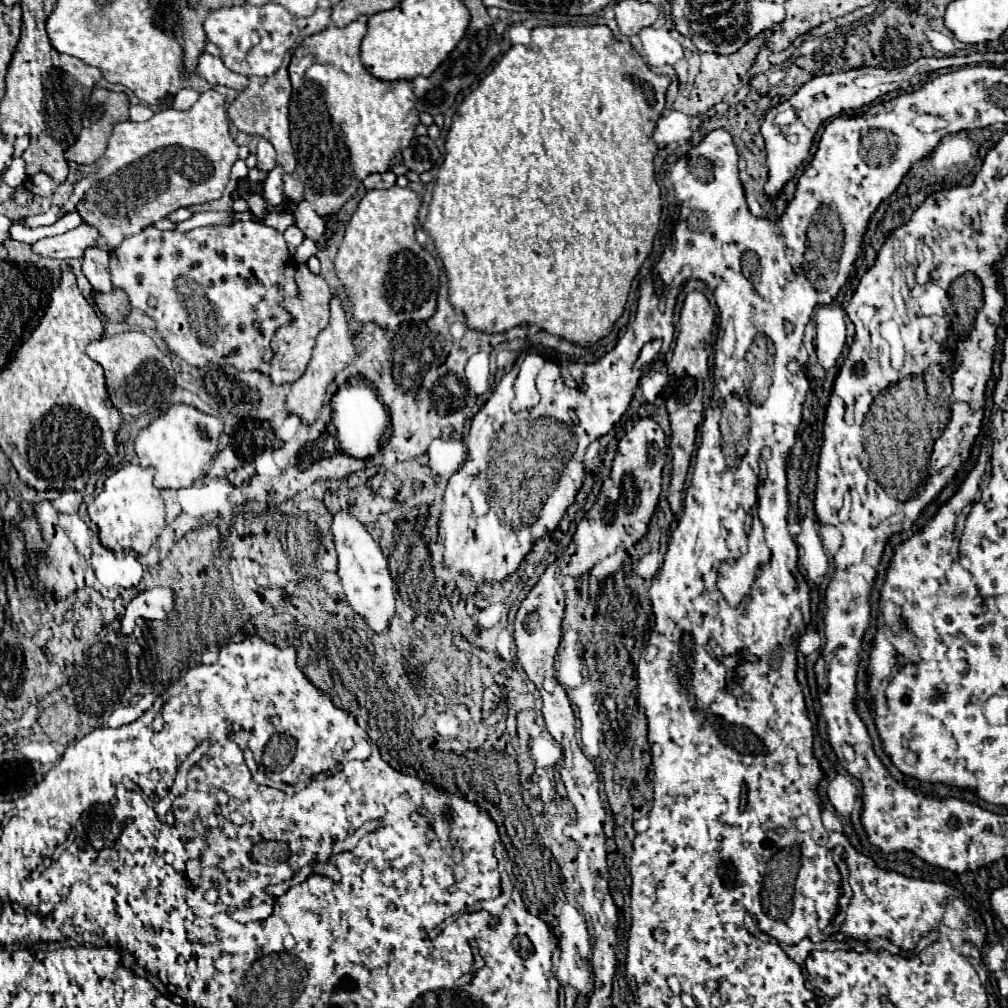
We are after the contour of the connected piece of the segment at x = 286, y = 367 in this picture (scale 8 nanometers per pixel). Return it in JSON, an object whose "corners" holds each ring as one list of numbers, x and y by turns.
{"corners":[[305,264,297,266,295,280,297,280,297,286,301,288,301,296,293,298,293,300,285,300,285,308,289,308,289,312,293,312,293,322,289,322,285,328,279,328,273,336,275,356,269,362,269,378,275,384,291,384,303,376,303,372,311,360,311,350,313,350,315,338,329,322,331,290,327,286,327,282,321,276,309,272,309,268]]}

